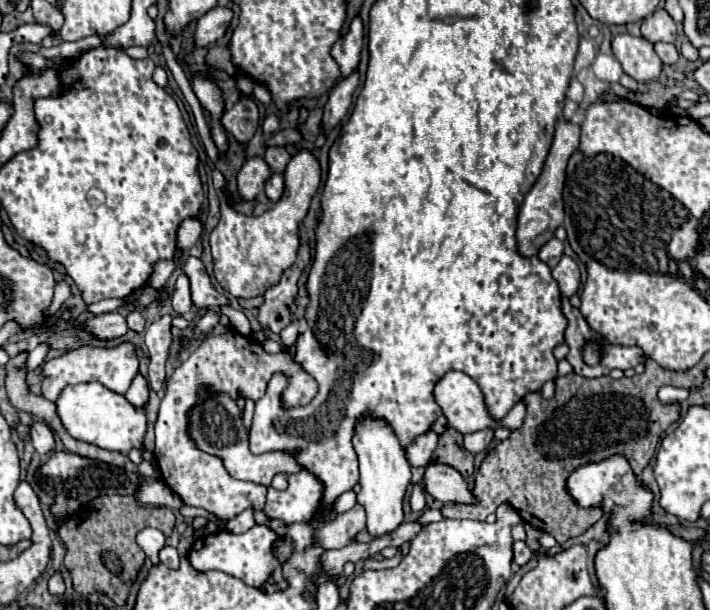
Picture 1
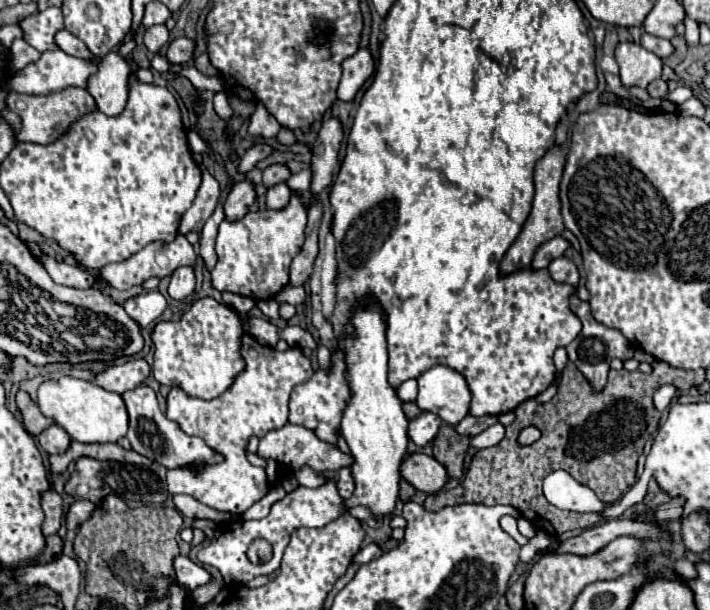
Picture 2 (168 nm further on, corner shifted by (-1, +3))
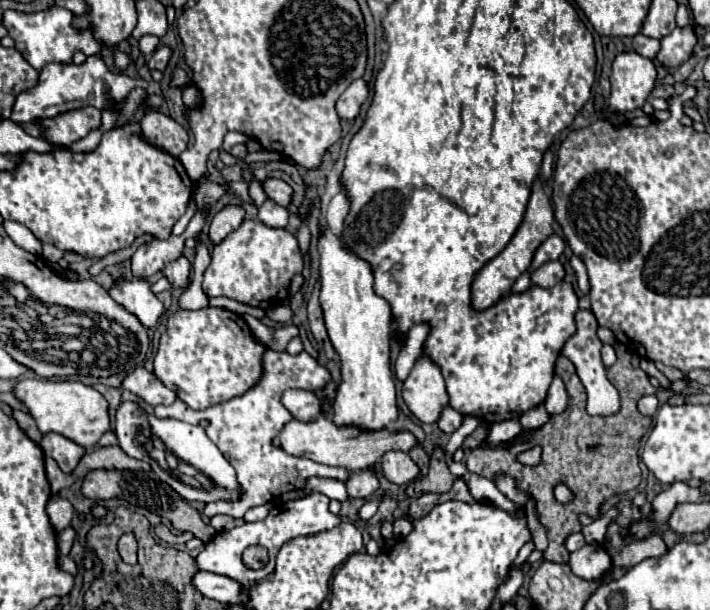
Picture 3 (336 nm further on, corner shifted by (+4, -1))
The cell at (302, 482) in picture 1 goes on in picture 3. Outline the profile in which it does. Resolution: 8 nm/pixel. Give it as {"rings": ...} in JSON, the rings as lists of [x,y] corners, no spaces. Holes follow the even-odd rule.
{"rings":[[[307,494],[303,498],[289,500],[289,502],[283,502],[279,506],[273,506],[273,510],[269,512],[269,516],[265,520],[261,520],[261,522],[241,524],[241,526],[235,526],[233,530],[217,532],[211,538],[211,542],[207,542],[205,548],[199,552],[199,556],[195,558],[195,562],[197,562],[199,570],[221,574],[221,576],[227,576],[227,578],[233,578],[233,580],[241,582],[243,586],[251,586],[255,582],[265,580],[269,574],[273,574],[275,556],[277,556],[279,548],[285,542],[289,542],[291,538],[295,538],[299,534],[317,534],[317,532],[331,530],[331,528],[335,528],[339,524],[341,524],[341,516],[333,514],[329,510],[329,498],[325,494]],[[251,544],[259,544],[259,546],[265,546],[269,550],[269,564],[263,570],[249,570],[241,562],[241,552],[247,546],[251,546]]]}

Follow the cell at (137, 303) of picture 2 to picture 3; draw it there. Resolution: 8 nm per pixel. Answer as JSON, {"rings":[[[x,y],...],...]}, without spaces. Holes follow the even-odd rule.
{"rings":[[[129,280],[113,286],[109,290],[111,298],[121,304],[127,312],[135,314],[145,328],[153,328],[163,314],[163,302],[151,292],[151,286],[145,280]]]}

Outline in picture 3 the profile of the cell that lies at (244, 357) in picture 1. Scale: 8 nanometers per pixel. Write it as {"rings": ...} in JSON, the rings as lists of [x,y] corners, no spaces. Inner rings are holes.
{"rings":[[[265,350],[263,354],[263,374],[255,386],[251,386],[245,394],[231,398],[229,402],[205,408],[205,410],[191,410],[185,402],[175,400],[169,406],[157,406],[155,416],[157,418],[175,418],[183,420],[189,424],[197,424],[199,420],[209,420],[207,434],[211,442],[221,450],[221,454],[227,458],[227,462],[235,468],[237,472],[237,482],[241,486],[239,500],[235,506],[227,506],[225,500],[221,502],[209,502],[203,508],[203,516],[211,518],[215,514],[227,514],[233,518],[243,518],[243,514],[251,506],[265,504],[273,498],[277,498],[283,492],[303,488],[305,480],[309,476],[321,476],[321,478],[337,478],[337,480],[347,480],[349,470],[345,468],[331,468],[317,464],[307,458],[295,458],[285,454],[281,448],[275,448],[271,440],[277,436],[277,432],[291,420],[291,414],[287,408],[281,404],[281,394],[287,388],[305,388],[305,390],[319,390],[329,382],[329,372],[315,362],[307,352],[299,352],[295,356],[287,352],[275,352],[275,350]]]}

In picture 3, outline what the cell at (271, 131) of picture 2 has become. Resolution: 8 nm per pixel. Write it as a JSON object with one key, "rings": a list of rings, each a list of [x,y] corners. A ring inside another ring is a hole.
{"rings":[[[229,132],[227,136],[225,136],[225,142],[223,142],[223,150],[231,150],[235,144],[239,144],[239,142],[247,142],[247,140],[251,140],[247,134],[241,134],[241,132]]]}

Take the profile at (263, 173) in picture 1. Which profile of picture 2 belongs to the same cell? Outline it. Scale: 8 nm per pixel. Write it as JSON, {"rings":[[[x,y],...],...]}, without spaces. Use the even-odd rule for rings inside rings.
{"rings":[[[248,180],[238,182],[230,190],[230,194],[228,194],[226,202],[224,202],[224,220],[236,222],[236,220],[244,218],[248,208],[254,204],[254,200],[256,200],[256,192],[254,192],[252,182],[248,182]]]}

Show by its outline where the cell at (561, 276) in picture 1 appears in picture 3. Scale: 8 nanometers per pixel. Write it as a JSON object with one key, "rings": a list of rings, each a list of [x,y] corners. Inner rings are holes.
{"rings":[[[545,262],[541,268],[537,268],[531,274],[531,282],[541,288],[551,288],[557,282],[561,282],[563,278],[565,278],[565,270],[563,270],[561,262]]]}

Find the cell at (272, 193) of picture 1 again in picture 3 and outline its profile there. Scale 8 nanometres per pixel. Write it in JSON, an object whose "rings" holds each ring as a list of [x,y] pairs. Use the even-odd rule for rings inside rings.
{"rings":[[[265,200],[265,204],[259,208],[259,220],[273,228],[285,228],[287,226],[289,212],[285,206],[277,206],[273,200]]]}

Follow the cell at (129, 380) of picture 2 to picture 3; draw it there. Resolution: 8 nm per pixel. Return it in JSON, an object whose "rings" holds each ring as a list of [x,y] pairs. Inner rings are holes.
{"rings":[[[143,366],[135,368],[129,376],[125,376],[121,382],[121,388],[131,390],[133,394],[141,396],[145,402],[149,402],[153,406],[171,404],[177,398],[177,394],[173,390],[163,386],[161,380],[153,372],[147,372]]]}

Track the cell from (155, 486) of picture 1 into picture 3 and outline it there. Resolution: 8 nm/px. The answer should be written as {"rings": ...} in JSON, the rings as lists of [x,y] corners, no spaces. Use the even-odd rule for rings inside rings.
{"rings":[[[213,516],[211,520],[209,520],[209,524],[217,530],[217,532],[221,532],[221,530],[231,530],[231,528],[235,528],[235,526],[241,526],[243,524],[243,520],[239,518],[239,520],[235,520],[235,518],[229,518],[229,516]]]}

